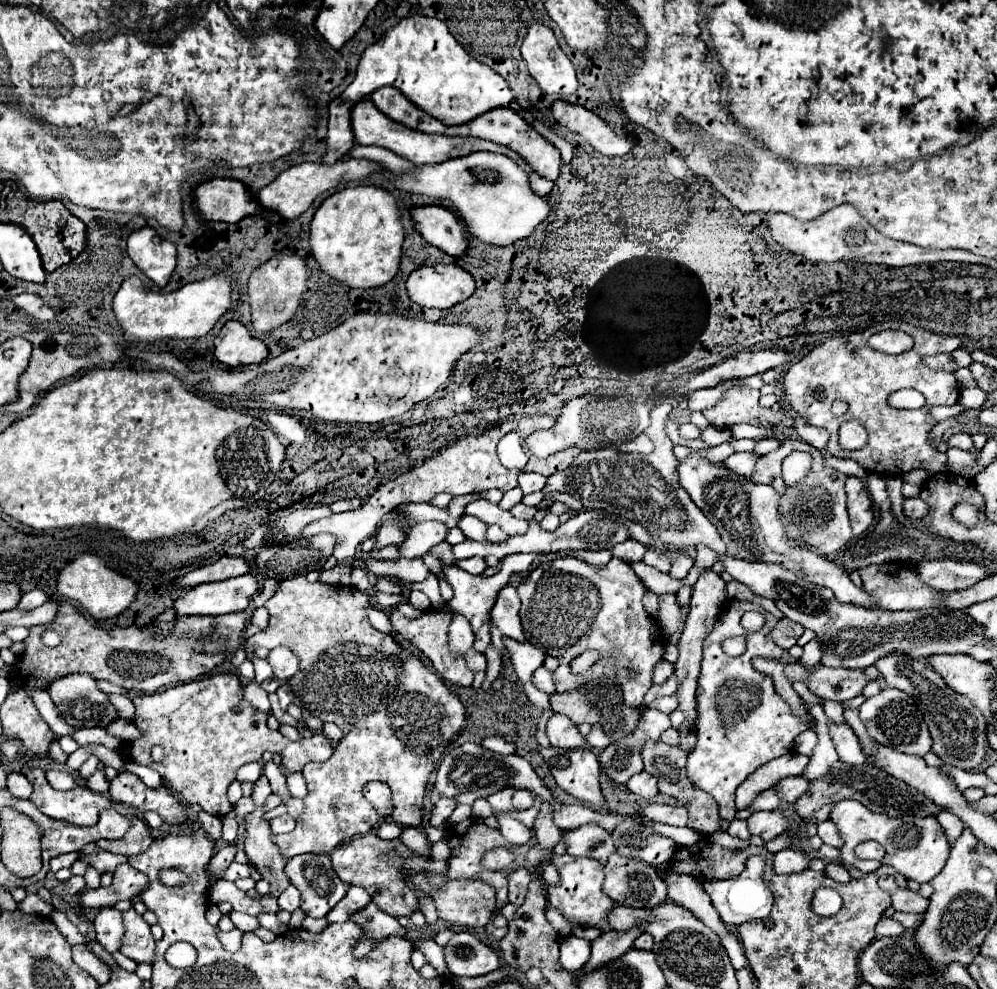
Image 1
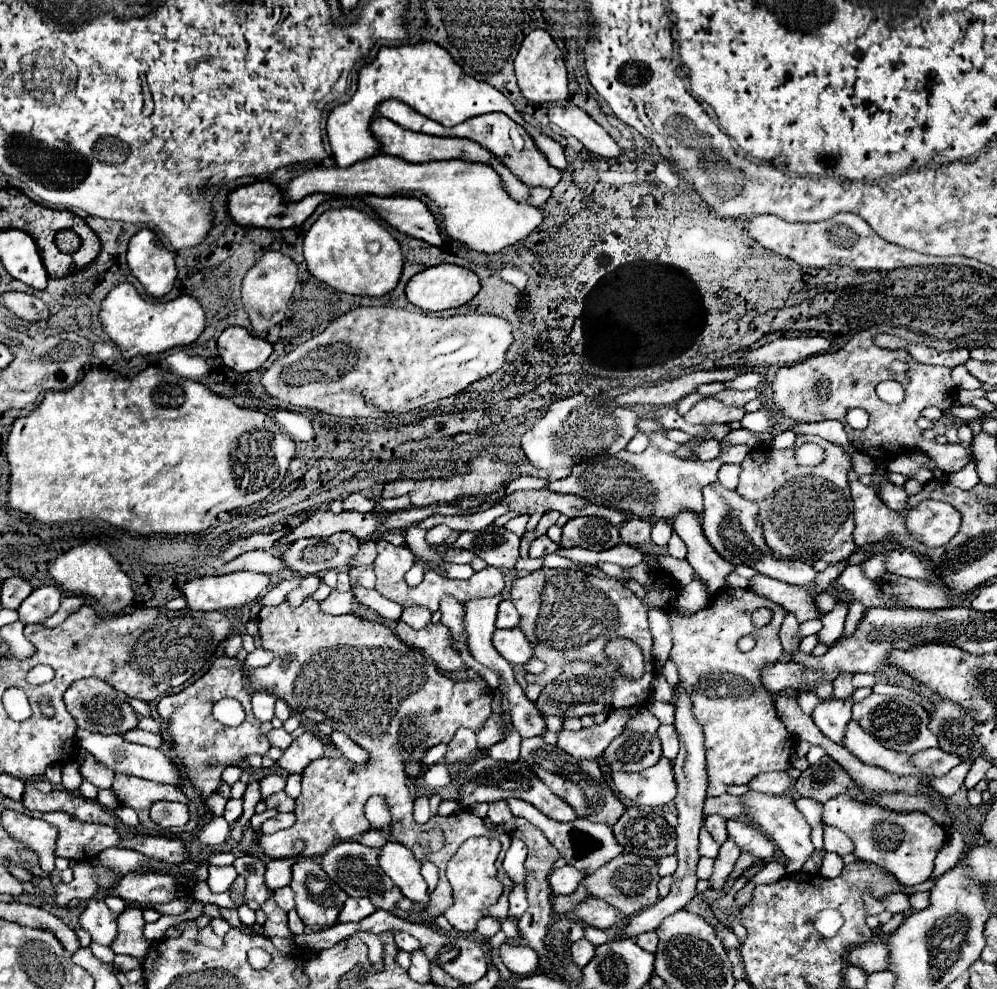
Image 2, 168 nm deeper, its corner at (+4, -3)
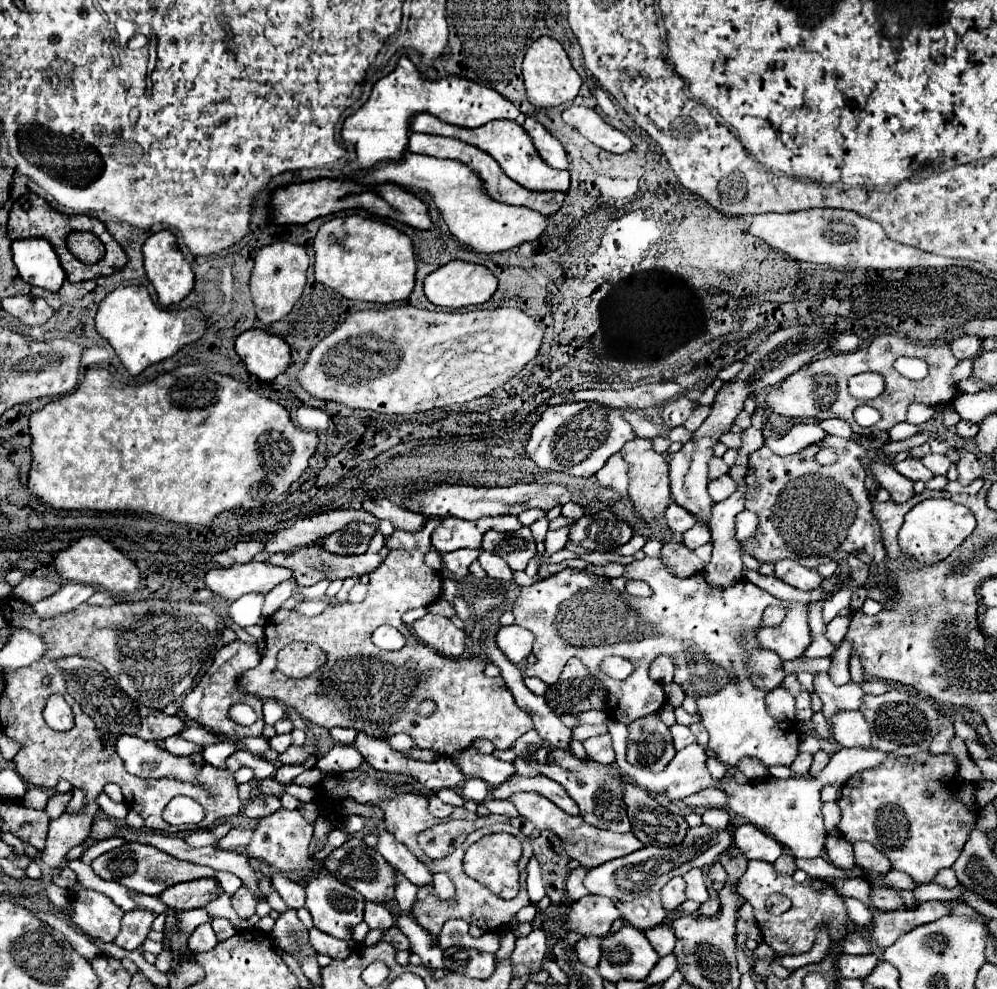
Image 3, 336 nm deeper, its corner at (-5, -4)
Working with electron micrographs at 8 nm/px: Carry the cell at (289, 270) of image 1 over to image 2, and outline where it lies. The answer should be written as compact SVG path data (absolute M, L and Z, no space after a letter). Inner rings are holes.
M266 252L246 272L244 282L242 282L242 304L244 304L244 310L250 316L252 328L256 332L264 332L270 326L280 324L284 320L284 316L280 316L280 314L286 312L286 306L288 306L288 302L292 298L292 292L294 292L296 284L298 284L296 262L292 258L288 258L286 254L282 254L282 252Z

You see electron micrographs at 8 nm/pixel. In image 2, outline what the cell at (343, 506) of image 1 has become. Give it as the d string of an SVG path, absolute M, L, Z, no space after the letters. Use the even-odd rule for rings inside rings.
M350 494L344 500L344 510L360 510L360 512L374 512L376 502L364 498L362 494Z

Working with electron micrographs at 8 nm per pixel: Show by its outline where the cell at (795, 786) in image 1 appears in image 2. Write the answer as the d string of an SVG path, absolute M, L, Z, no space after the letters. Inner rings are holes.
M766 772L756 776L752 784L748 784L752 790L768 792L768 794L784 794L792 790L792 780L786 772Z

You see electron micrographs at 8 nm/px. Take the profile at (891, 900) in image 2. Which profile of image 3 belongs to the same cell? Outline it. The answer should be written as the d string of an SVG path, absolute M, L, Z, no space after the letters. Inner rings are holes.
M875 889L875 891L871 891L871 903L881 911L905 909L905 901L899 897L899 893L895 889Z

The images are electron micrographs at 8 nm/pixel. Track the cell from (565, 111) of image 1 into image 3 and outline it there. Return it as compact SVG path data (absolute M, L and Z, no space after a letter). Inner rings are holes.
M569 107L563 111L563 121L575 127L585 139L589 139L593 145L609 151L609 153L627 153L633 145L629 137L625 137L621 131L605 123L593 109L589 107Z

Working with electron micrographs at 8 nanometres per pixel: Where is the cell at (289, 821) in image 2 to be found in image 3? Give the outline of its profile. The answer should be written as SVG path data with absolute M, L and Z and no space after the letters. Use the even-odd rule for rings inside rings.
M279 809L277 813L263 817L255 829L255 835L251 839L251 843L247 845L247 853L251 857L263 859L269 865L273 865L279 871L297 871L297 869L321 869L319 865L315 865L309 855L307 855L307 845L313 837L313 825L309 821L305 821L305 817L301 817L301 813L295 811L285 811Z

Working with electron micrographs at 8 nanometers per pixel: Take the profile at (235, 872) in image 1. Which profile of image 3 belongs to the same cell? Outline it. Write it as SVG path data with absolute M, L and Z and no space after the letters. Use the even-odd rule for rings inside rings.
M217 871L217 881L225 889L227 895L233 895L241 887L241 879L233 873L227 873L227 871Z

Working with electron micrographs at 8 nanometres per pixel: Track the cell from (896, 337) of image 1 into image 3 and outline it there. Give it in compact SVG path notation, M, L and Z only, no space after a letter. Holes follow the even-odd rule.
M961 337L961 339L957 339L957 341L951 343L951 351L953 351L953 355L959 361L973 359L981 351L981 341L977 337Z

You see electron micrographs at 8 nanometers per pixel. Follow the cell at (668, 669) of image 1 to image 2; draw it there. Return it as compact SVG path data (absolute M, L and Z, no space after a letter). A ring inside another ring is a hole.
M658 672L652 680L652 698L658 702L672 702L672 690L662 672Z

